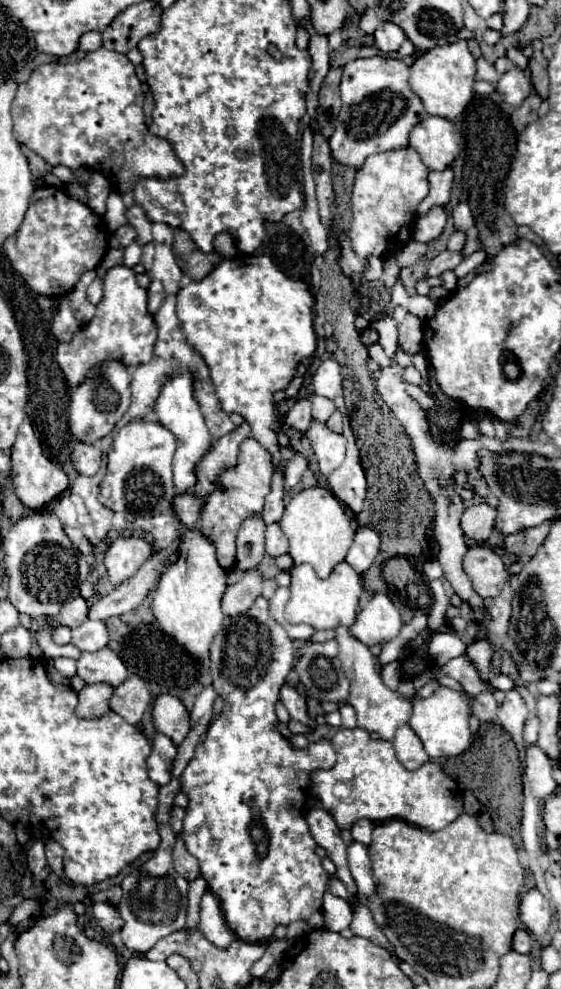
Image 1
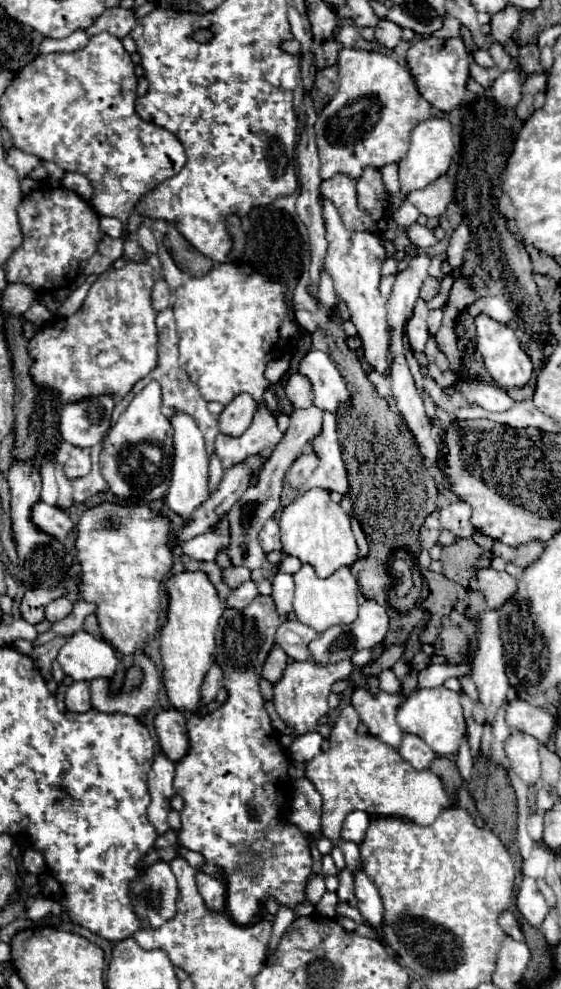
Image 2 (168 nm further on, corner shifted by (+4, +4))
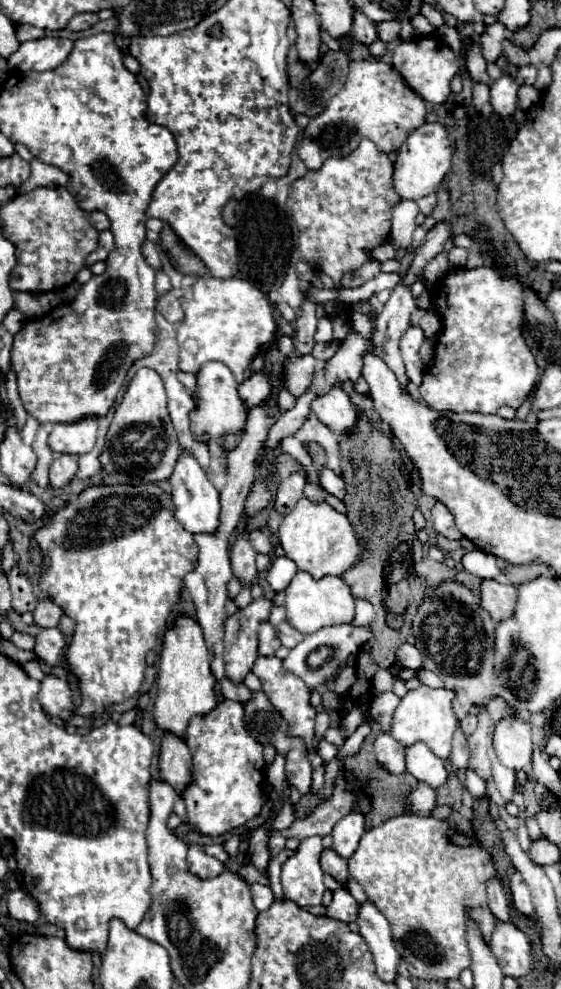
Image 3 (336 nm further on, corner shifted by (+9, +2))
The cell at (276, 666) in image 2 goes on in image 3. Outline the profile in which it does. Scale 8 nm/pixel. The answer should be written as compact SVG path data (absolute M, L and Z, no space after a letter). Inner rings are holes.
M270 621L260 623L258 637L260 637L260 647L258 647L260 655L274 655L274 651L280 647L280 639L278 639L274 627L270 625Z

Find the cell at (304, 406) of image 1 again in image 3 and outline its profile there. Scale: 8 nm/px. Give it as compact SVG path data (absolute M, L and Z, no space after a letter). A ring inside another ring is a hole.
M304 355L300 359L296 359L290 367L288 367L288 377L286 377L286 387L290 389L292 395L300 397L312 383L314 377L314 369L316 369L316 359L312 355Z

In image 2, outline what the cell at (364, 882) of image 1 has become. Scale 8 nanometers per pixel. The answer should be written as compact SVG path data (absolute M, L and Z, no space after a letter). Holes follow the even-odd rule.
M357 867L353 871L353 879L355 879L355 895L357 895L357 901L359 901L357 907L359 907L361 915L363 915L363 919L379 935L383 935L383 931L381 931L381 925L383 925L383 905L381 905L381 899L379 899L377 887L367 877L363 867Z

